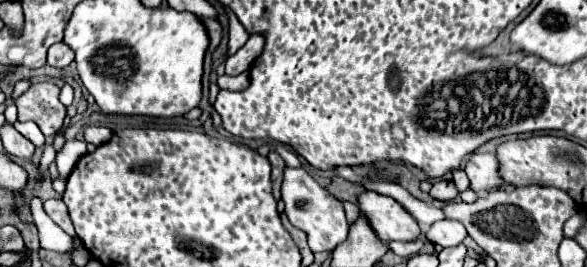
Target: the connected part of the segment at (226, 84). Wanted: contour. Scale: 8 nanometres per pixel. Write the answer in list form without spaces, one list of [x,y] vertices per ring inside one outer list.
[[[249,71],[243,72],[236,77],[224,74],[224,76],[218,76],[218,80],[216,80],[216,84],[220,86],[220,89],[232,90],[234,92],[245,90],[249,83]]]

